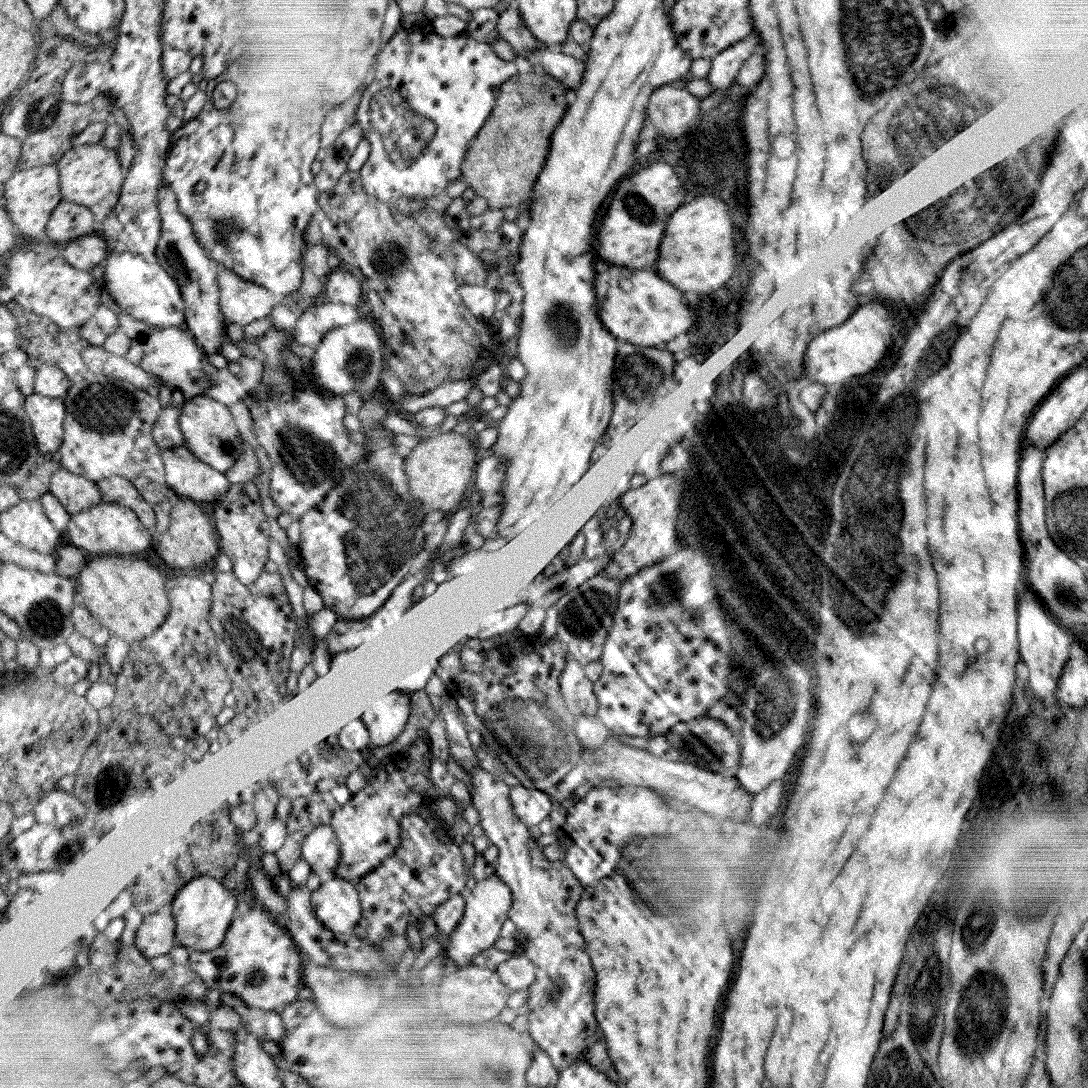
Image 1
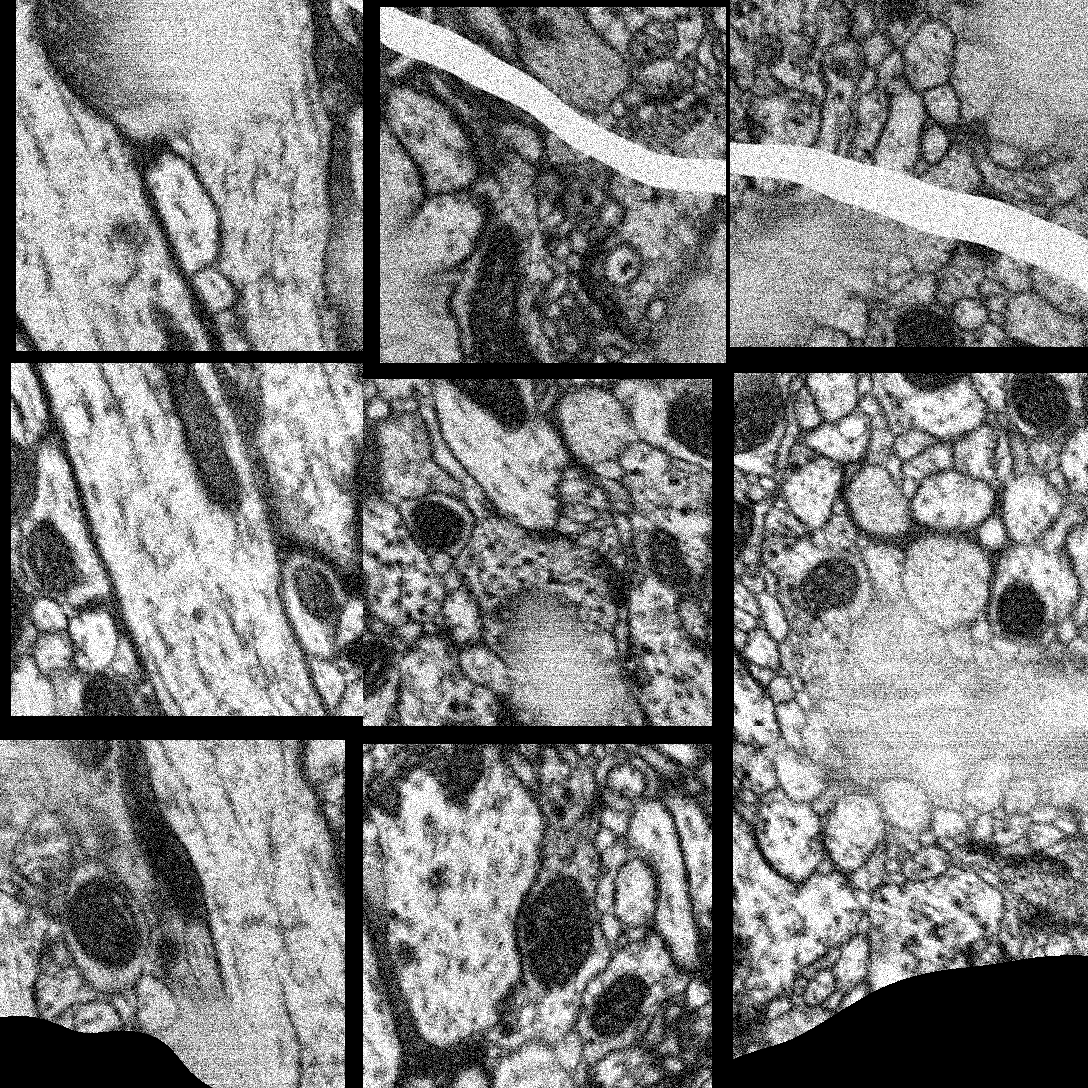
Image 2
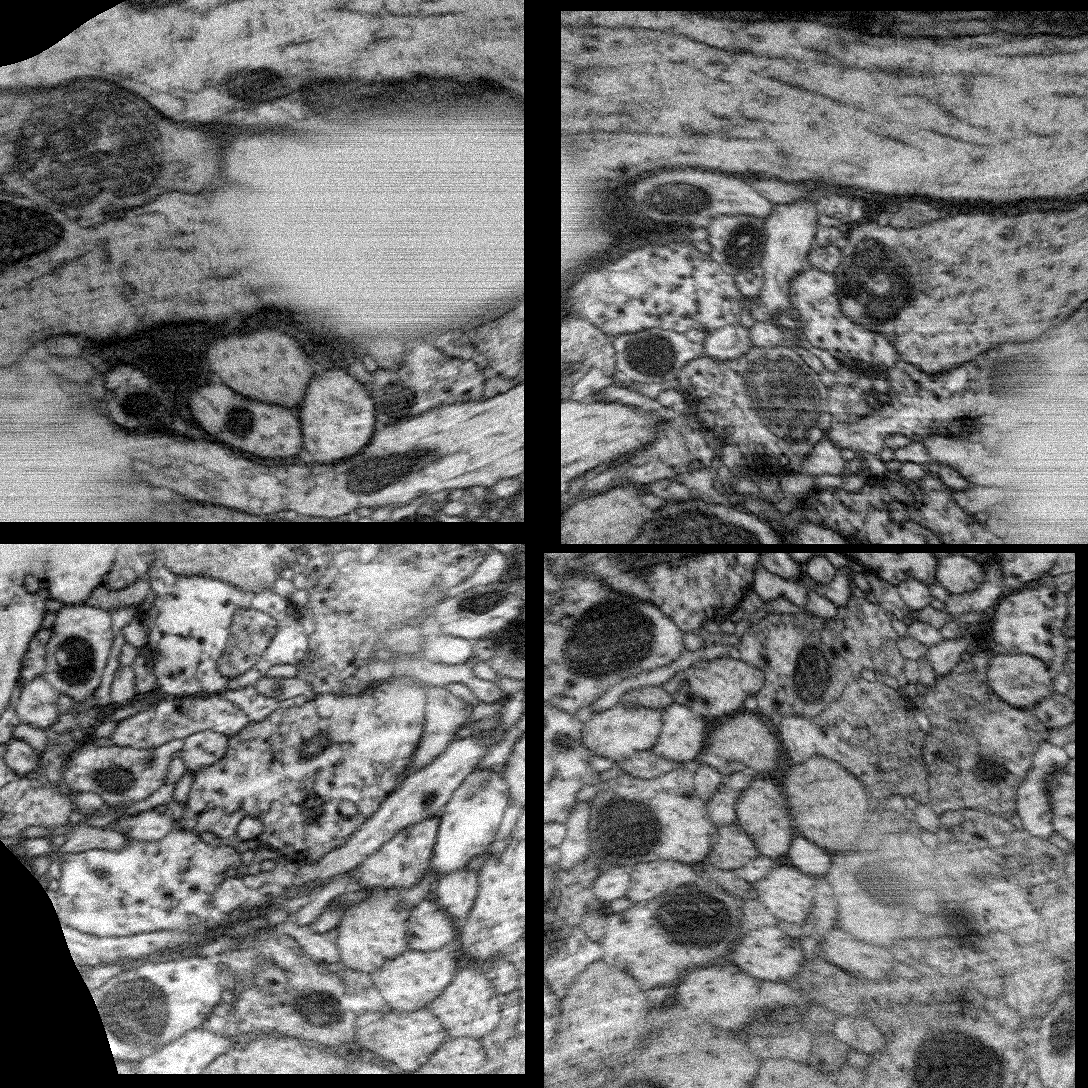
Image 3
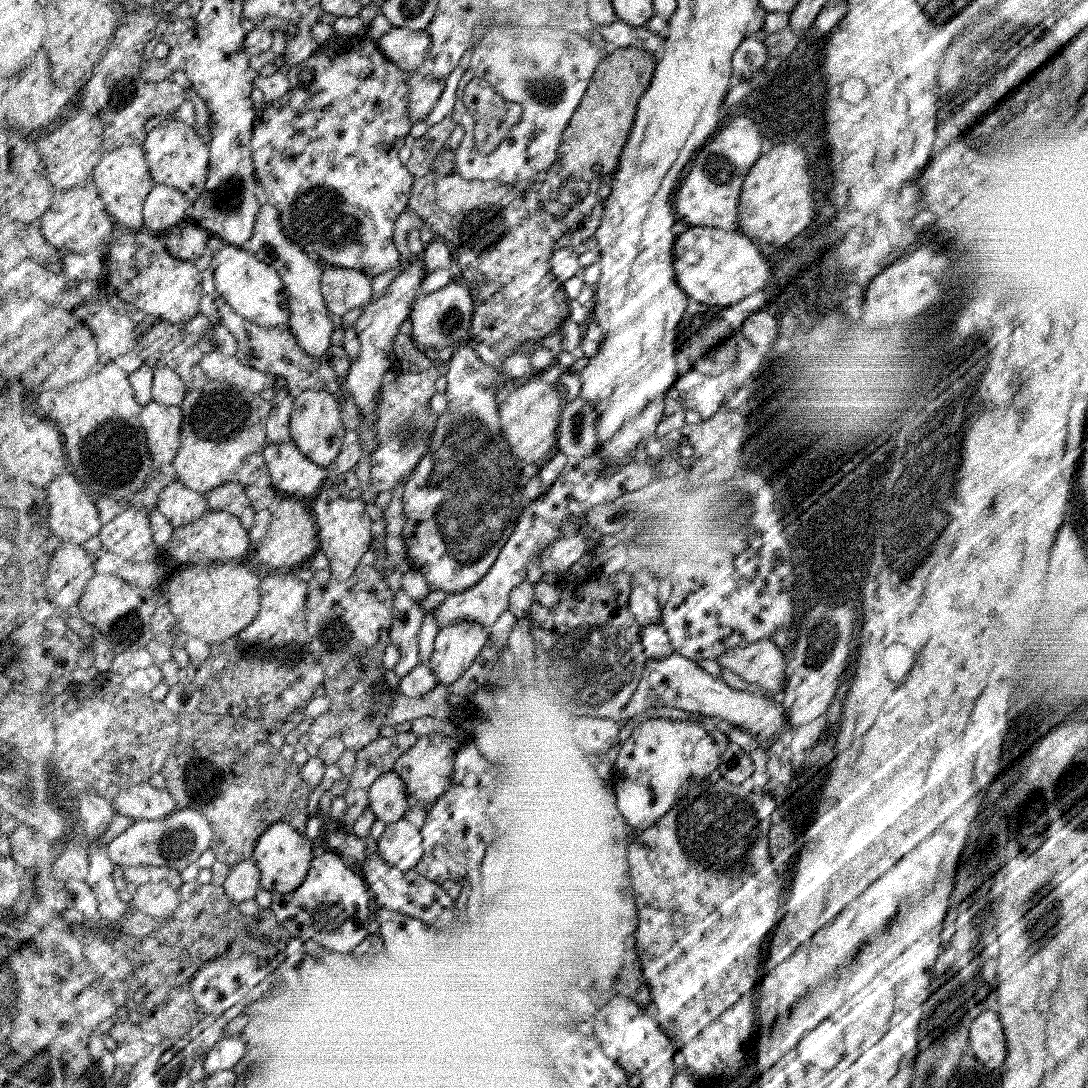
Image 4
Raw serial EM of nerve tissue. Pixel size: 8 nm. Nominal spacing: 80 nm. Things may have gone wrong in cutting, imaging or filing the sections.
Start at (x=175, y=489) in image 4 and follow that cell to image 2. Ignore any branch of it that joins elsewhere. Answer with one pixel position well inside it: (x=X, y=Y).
(x=976, y=455)

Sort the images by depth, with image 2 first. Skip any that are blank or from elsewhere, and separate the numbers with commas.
2, 3, 1, 4

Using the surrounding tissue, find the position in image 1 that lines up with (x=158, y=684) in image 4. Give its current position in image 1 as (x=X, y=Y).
(x=82, y=675)

